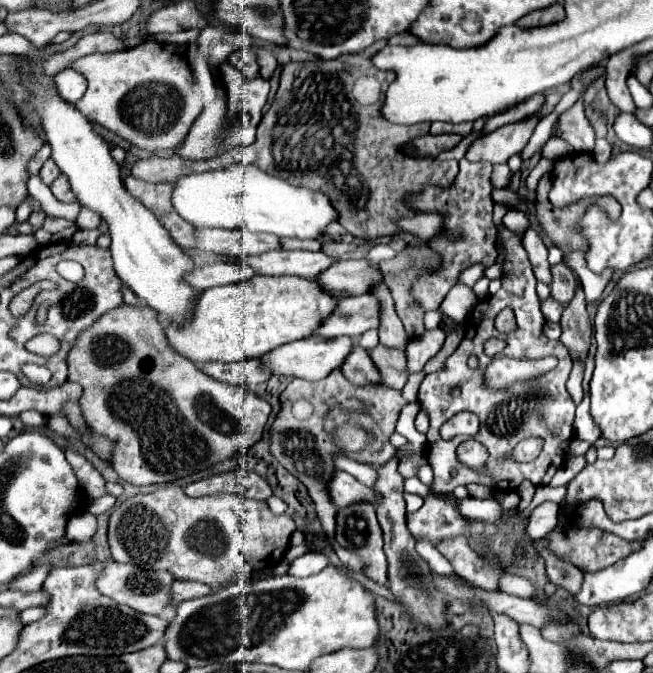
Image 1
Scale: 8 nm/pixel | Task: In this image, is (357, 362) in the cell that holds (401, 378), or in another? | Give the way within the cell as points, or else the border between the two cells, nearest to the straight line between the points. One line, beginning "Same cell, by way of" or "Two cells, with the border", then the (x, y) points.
Two cells, with the border (370, 353), (371, 358), (375, 363), (375, 366), (377, 366), (377, 368), (381, 371), (382, 383)

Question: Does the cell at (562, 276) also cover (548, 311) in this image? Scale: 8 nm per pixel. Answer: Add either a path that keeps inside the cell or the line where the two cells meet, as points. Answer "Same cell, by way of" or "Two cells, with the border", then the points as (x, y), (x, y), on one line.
Two cells, with the border (551, 295), (557, 302), (564, 305)

